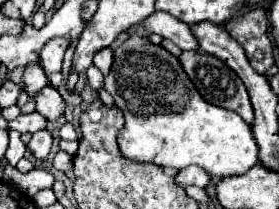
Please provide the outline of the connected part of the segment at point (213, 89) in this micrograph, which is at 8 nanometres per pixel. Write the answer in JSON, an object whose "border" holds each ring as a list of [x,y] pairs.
{"border":[[[183,52],[179,60],[191,82],[197,86],[199,94],[209,104],[237,112],[247,124],[253,122],[249,94],[237,74],[229,70],[229,66],[225,66],[219,58],[213,58],[209,54],[205,58],[199,52]]]}

